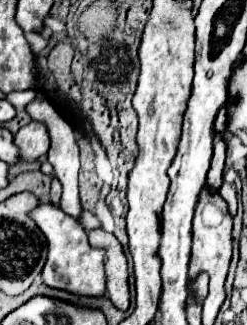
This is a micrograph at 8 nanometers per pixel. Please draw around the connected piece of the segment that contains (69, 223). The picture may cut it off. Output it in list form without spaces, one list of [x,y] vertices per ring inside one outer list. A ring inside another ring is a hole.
[[[39,203],[35,211],[31,211],[31,219],[47,237],[49,257],[43,267],[43,283],[53,289],[63,289],[79,297],[103,297],[105,295],[105,273],[103,273],[103,251],[93,249],[87,241],[87,231],[79,225],[77,219],[65,215],[61,207],[53,207],[51,203]]]

